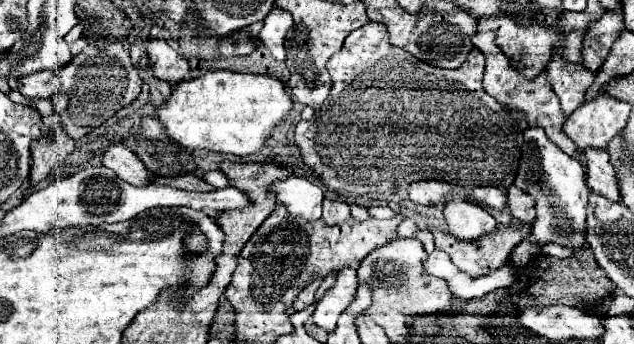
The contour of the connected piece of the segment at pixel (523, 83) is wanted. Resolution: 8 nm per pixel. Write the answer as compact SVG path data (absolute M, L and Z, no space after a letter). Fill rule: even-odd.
M484 32L484 34L476 34L472 44L484 54L486 58L486 72L484 72L484 90L494 96L502 106L508 106L510 110L518 110L526 114L526 122L528 126L538 126L544 128L546 136L550 138L550 142L554 142L560 150L564 150L566 154L570 154L572 158L582 160L584 154L574 154L574 142L570 142L570 138L566 138L566 134L562 134L562 122L564 122L564 112L560 106L558 96L554 94L554 90L550 88L548 82L548 72L544 70L542 74L538 74L536 78L526 78L520 70L516 70L514 62L494 44L494 34Z

